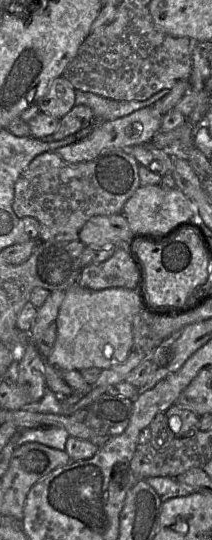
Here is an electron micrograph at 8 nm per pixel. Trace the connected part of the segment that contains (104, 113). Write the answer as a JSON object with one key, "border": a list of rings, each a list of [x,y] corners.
{"border":[[[163,89],[145,101],[117,101],[79,90],[75,92],[75,105],[88,106],[93,111],[94,120],[96,122],[104,122],[150,107],[153,103],[169,94],[169,92],[170,90]]]}

